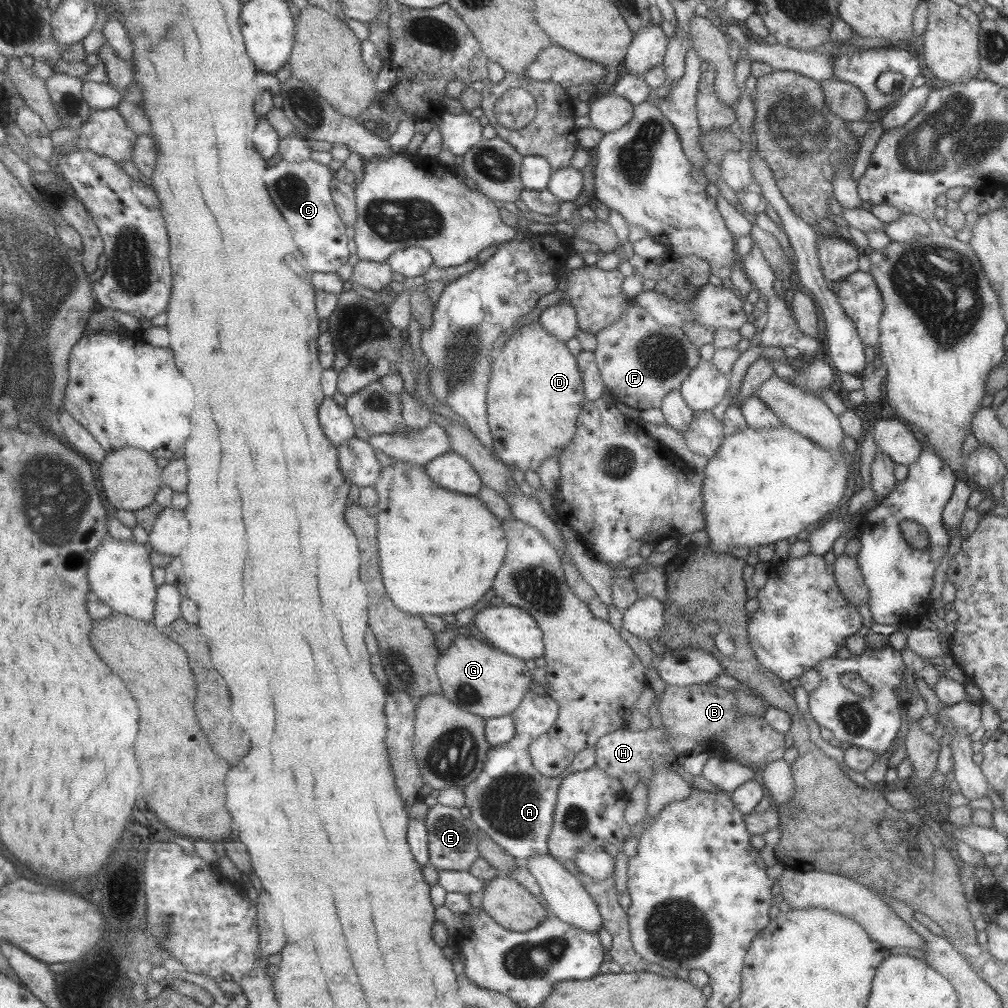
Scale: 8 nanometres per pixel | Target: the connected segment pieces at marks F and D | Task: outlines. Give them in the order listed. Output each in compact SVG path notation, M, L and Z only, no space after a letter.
M634 300L627 311L614 324L601 330L597 336L597 349L593 352L604 384L610 389L615 403L624 403L639 411L661 408L666 394L680 390L684 379L702 360L699 348L692 344L681 327L662 326L645 308Z
M528 323L528 325L524 325L521 329L516 331L506 344L502 350L497 352L497 356L494 359L491 379L489 382L489 389L487 393L487 413L488 413L488 422L491 428L491 433L494 439L494 448L495 454L510 466L512 469L518 468L522 472L526 472L527 470L538 470L540 465L546 460L546 458L556 457L557 459L562 452L562 449L570 444L572 437L575 435L577 426L577 418L579 417L580 411L582 410L582 405L586 400L586 396L584 396L584 385L581 377L581 370L578 368L577 356L570 353L568 347L566 347L566 343L558 340L555 336L552 336L540 323Z

